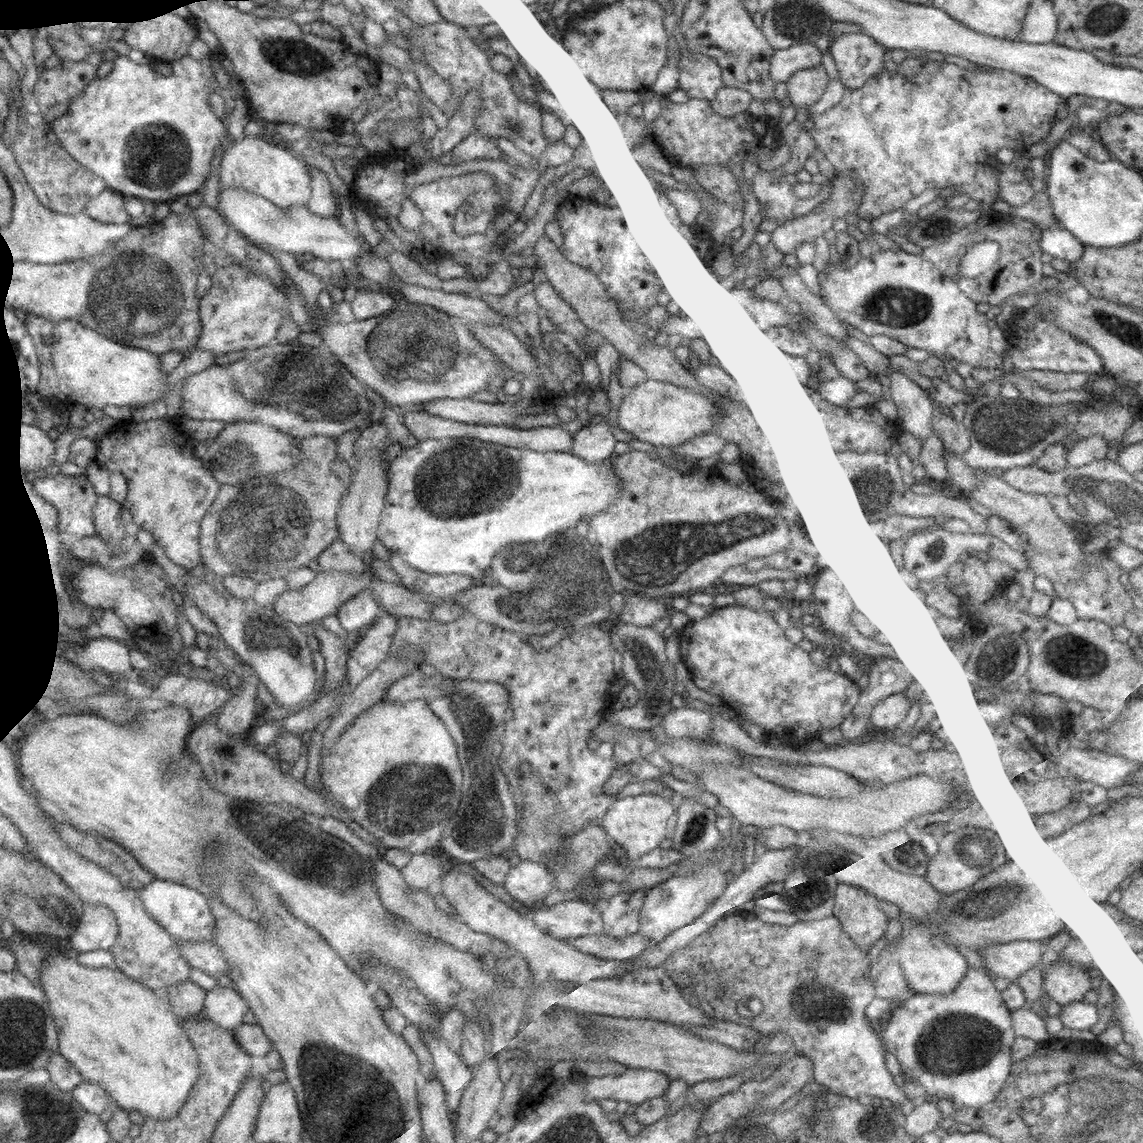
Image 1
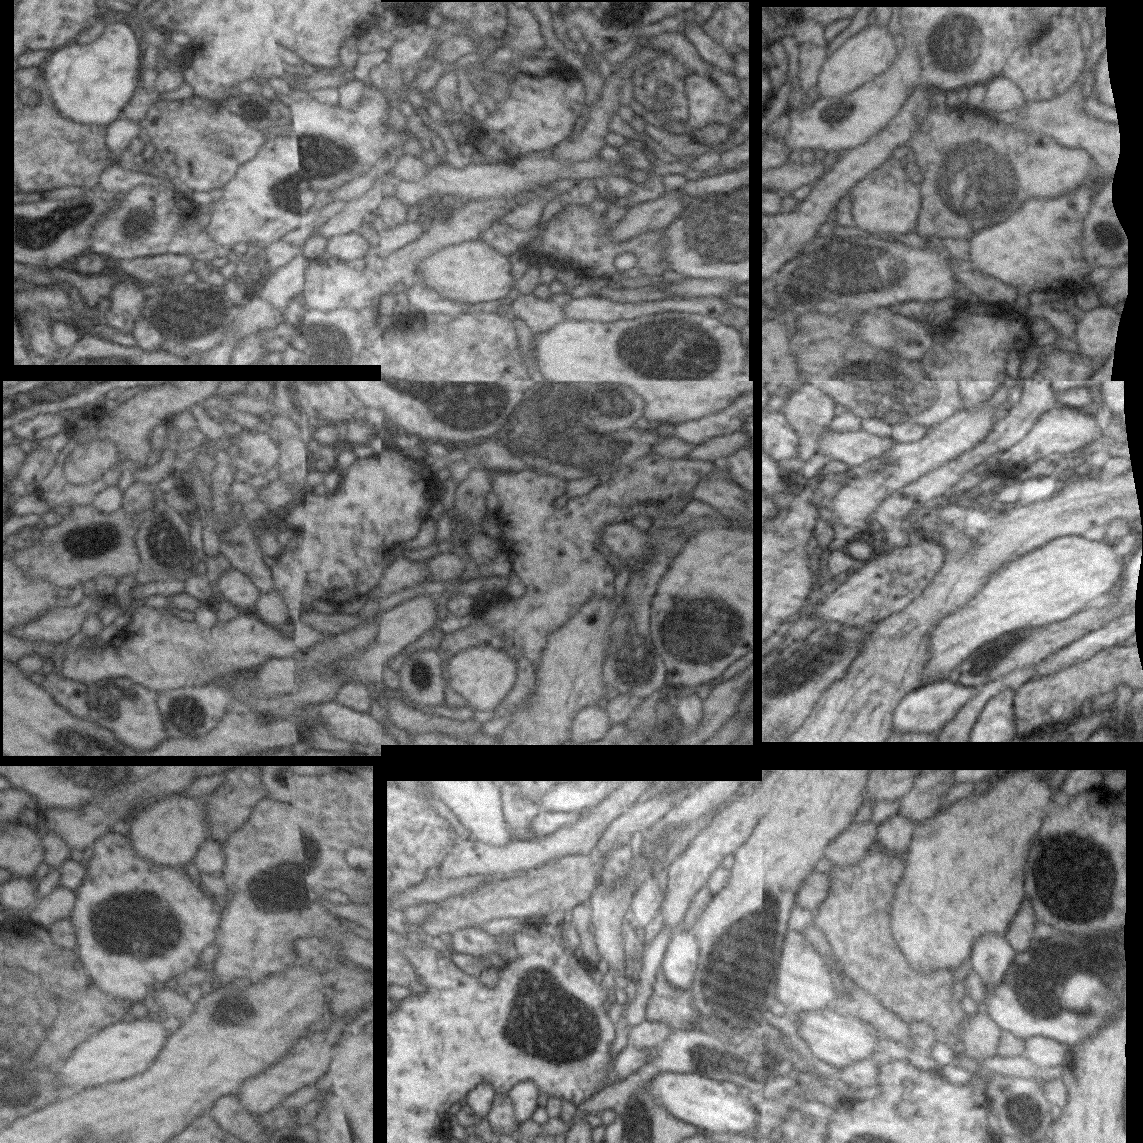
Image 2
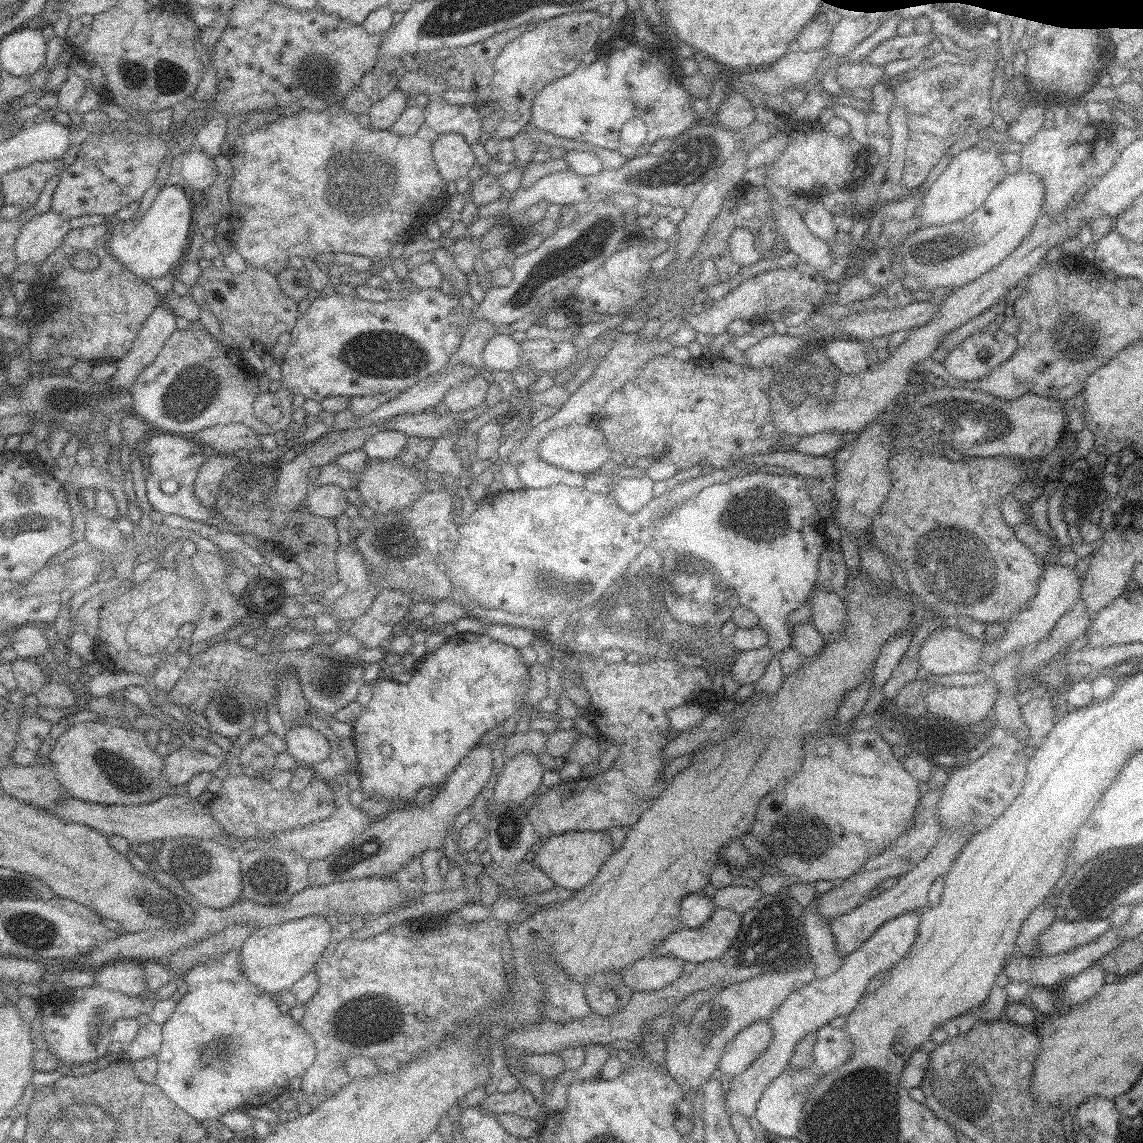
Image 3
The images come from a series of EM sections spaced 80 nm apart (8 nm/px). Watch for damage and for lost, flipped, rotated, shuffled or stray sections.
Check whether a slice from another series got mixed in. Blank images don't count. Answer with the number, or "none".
none

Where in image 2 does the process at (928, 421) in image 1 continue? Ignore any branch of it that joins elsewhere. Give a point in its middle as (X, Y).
(290, 281)

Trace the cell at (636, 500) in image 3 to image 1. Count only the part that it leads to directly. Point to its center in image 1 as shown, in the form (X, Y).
(596, 443)

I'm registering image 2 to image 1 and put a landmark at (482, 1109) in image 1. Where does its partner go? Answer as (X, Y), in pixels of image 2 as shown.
(611, 961)

